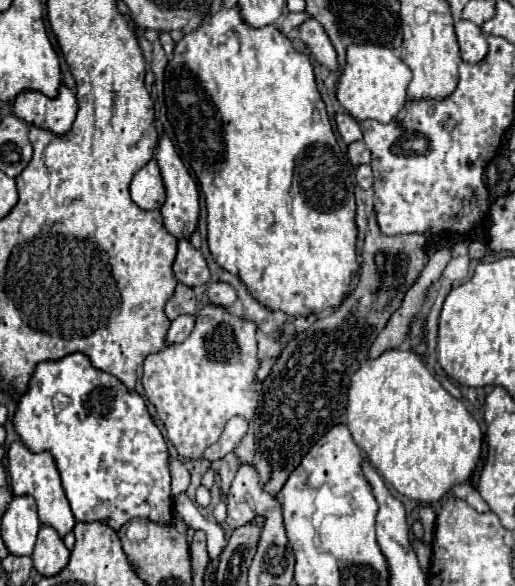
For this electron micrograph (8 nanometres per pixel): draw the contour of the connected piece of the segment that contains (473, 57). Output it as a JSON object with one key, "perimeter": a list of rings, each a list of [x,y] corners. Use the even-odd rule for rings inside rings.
{"perimeter":[[[460,19],[460,21],[454,23],[454,31],[456,31],[456,37],[458,37],[462,61],[478,63],[486,57],[488,43],[486,43],[486,37],[484,37],[484,33],[478,25],[474,25],[472,21]]]}

